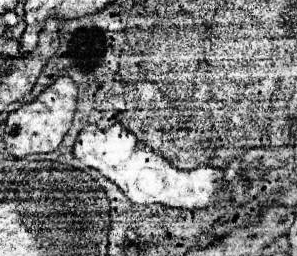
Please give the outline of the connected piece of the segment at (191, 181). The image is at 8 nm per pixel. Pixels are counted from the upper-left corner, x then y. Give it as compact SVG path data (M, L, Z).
M95 124L87 126L87 130L83 130L77 138L73 154L89 168L99 170L105 178L115 182L133 204L157 202L173 208L205 208L213 204L213 194L221 194L221 198L231 198L223 182L223 172L219 168L201 166L189 172L177 170L151 146L141 144L135 134L129 132L123 124L115 124L109 130L99 130Z

